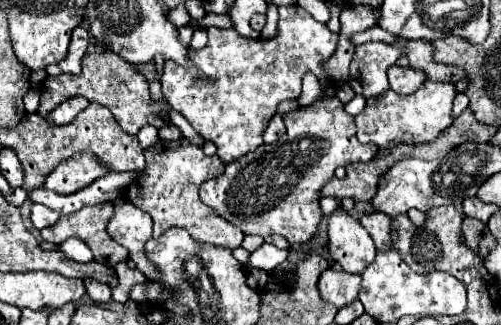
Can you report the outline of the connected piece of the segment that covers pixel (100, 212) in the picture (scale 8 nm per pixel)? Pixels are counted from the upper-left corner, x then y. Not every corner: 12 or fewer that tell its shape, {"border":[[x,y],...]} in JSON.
{"border":[[111,203],[89,205],[41,229],[49,243],[79,237],[115,267],[129,251],[107,235]]}

